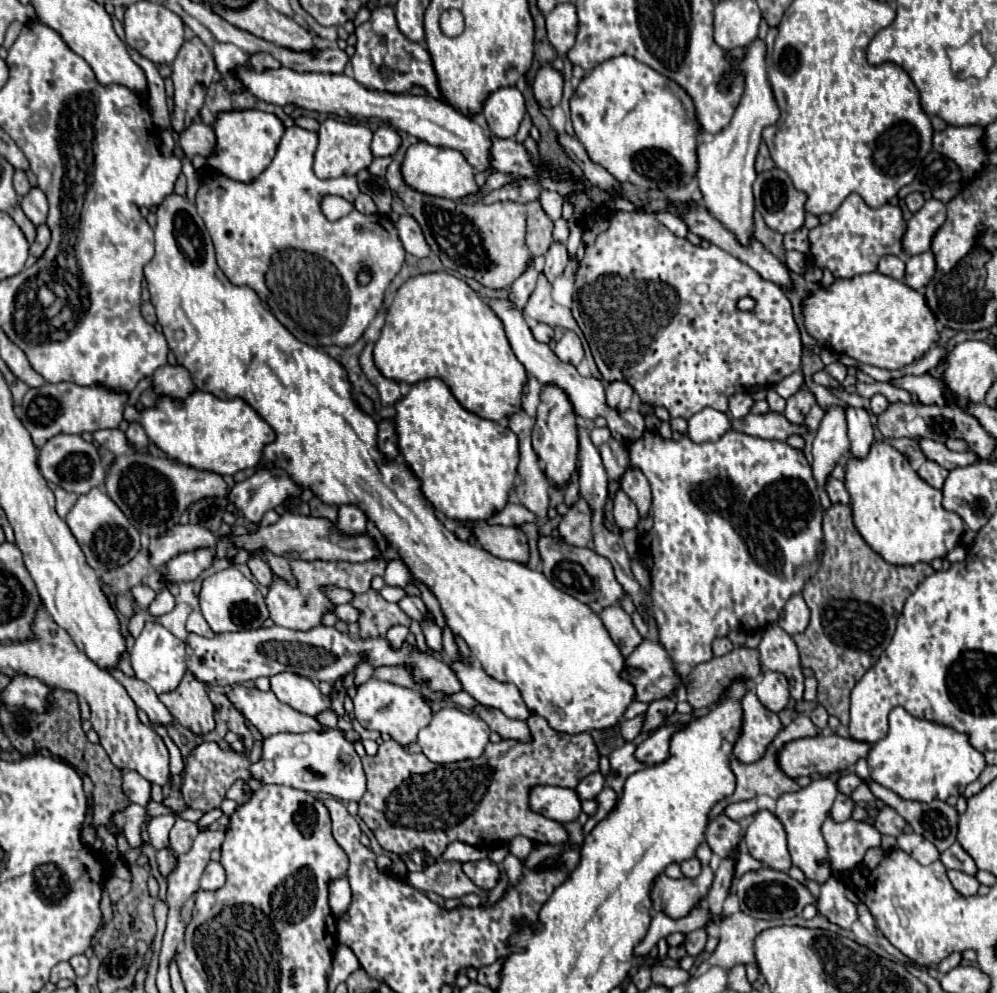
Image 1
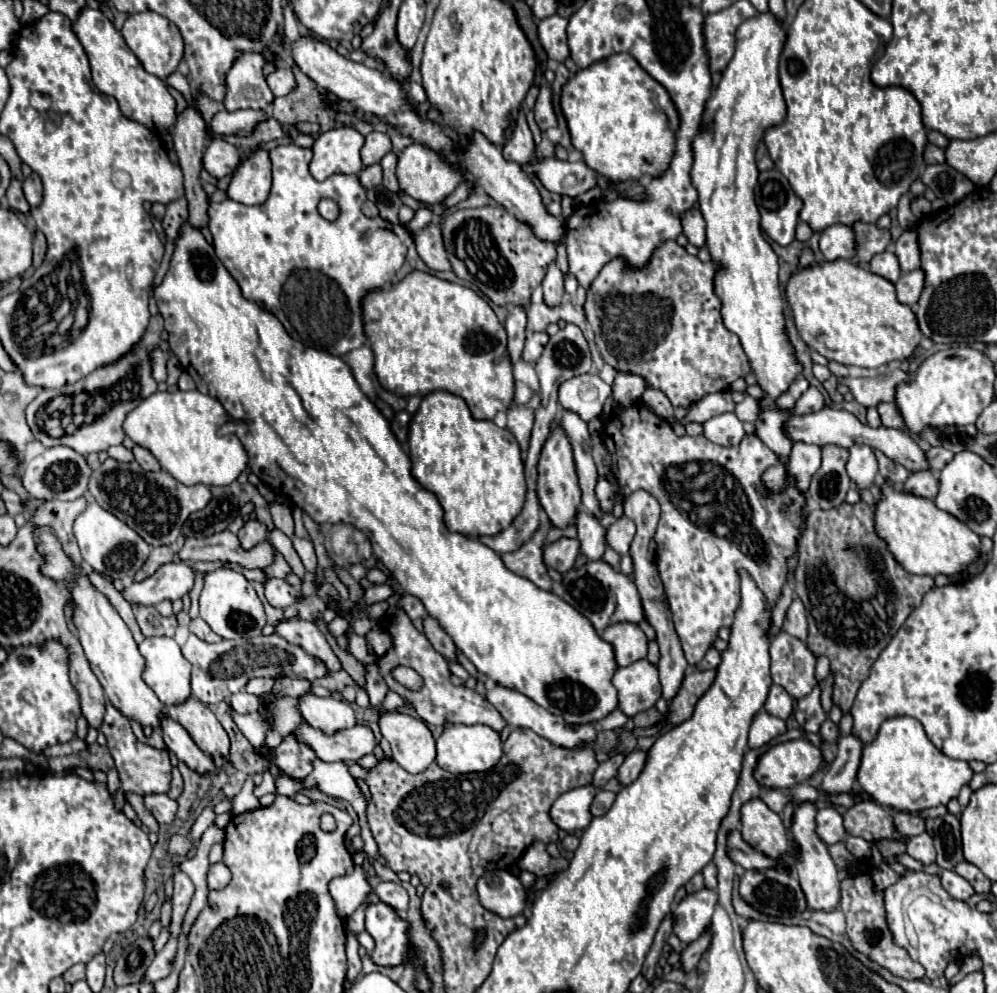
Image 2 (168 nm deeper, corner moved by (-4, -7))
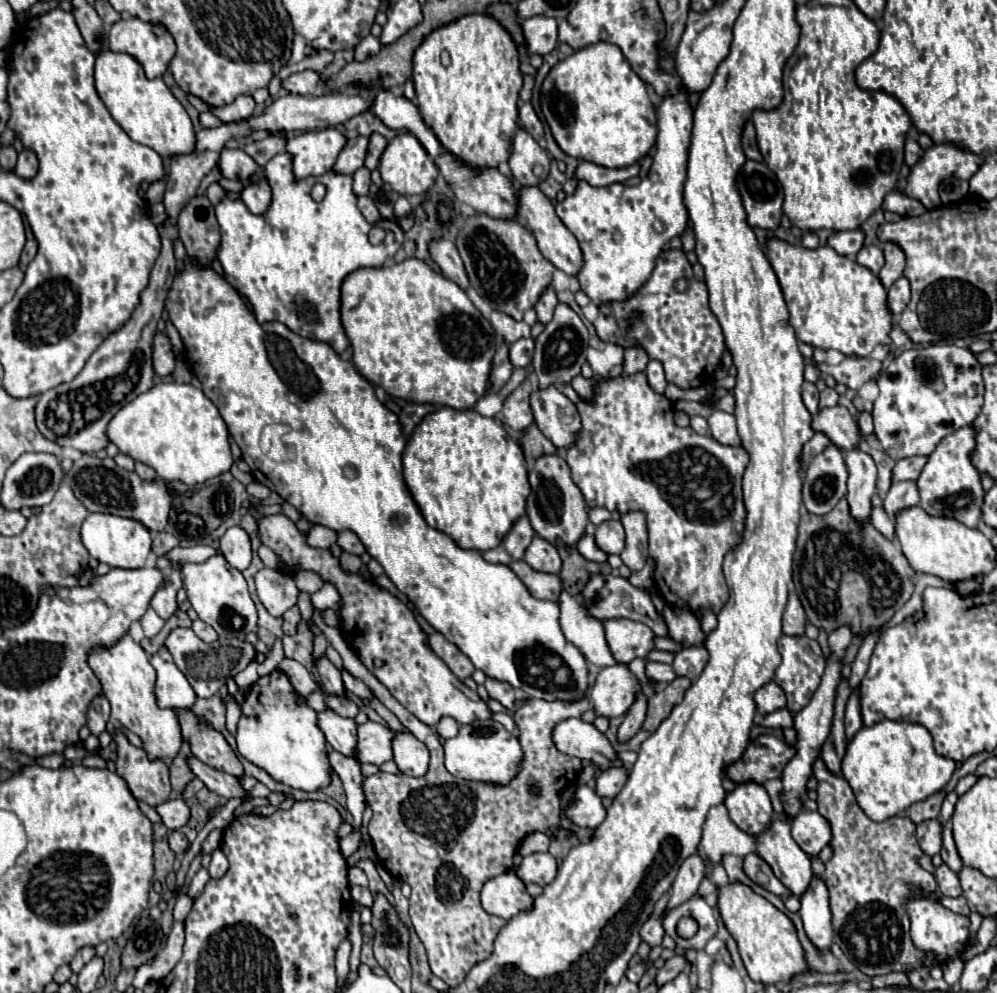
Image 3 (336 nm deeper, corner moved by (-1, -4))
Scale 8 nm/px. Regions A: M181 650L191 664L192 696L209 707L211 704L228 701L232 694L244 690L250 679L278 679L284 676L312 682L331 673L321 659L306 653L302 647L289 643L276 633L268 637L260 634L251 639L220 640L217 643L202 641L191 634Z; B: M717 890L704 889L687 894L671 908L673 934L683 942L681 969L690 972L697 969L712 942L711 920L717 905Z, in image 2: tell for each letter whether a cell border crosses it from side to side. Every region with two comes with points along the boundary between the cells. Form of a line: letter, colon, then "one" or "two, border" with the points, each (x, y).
A: one
B: two, border (709, 924), (692, 942), (684, 945)

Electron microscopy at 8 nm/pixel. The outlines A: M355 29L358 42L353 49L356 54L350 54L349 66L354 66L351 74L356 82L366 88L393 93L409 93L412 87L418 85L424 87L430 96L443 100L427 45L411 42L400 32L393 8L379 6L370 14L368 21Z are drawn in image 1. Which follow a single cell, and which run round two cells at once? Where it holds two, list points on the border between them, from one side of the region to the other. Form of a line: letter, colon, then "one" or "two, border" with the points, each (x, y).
A: one

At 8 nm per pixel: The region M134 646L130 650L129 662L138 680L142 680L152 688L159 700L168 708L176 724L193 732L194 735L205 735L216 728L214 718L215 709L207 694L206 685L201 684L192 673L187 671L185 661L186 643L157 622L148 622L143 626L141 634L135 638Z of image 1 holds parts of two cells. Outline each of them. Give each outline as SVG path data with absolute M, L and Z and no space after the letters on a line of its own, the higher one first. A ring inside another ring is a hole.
M148 622L143 626L141 634L135 638L134 646L130 650L129 662L138 680L142 680L152 688L157 695L175 690L182 677L186 674L185 661L186 643L180 640L172 632L157 622Z
M186 671L180 685L172 692L160 694L159 700L168 708L176 724L182 724L182 730L205 735L216 728L215 709L206 690L206 685Z

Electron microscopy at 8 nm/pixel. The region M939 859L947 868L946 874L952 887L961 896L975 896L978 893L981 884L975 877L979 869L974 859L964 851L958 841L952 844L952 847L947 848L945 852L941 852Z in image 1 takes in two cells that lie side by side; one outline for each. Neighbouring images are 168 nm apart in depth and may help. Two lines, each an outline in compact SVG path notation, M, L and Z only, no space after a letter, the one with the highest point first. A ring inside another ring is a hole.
M958 841L952 844L952 847L947 848L945 852L941 852L939 859L947 869L958 870L968 874L968 876L976 877L976 873L979 871L974 859L968 852L964 851Z
M947 869L946 874L948 875L948 880L952 883L952 887L961 896L975 896L978 893L978 889L981 888L981 884L976 880L975 876L968 876L968 874L954 869Z

